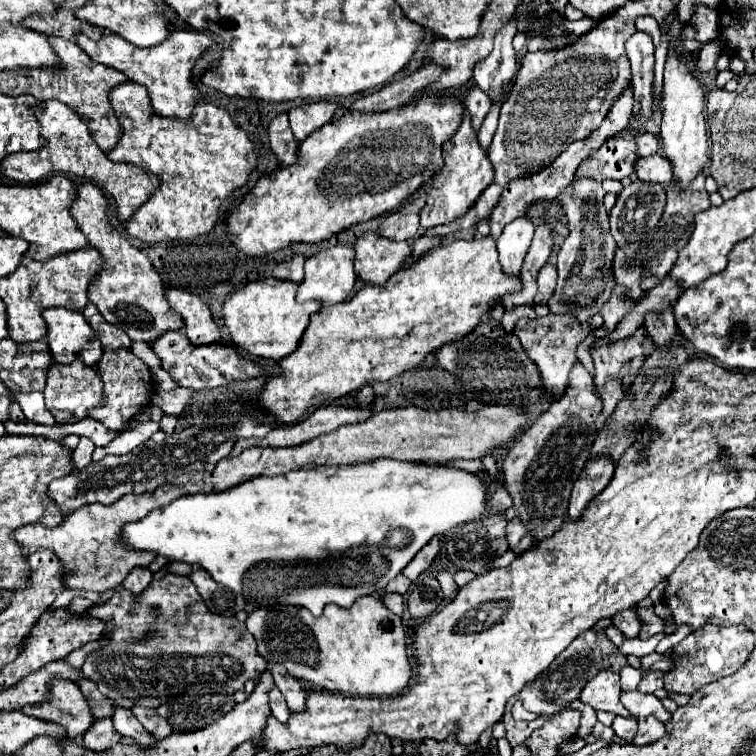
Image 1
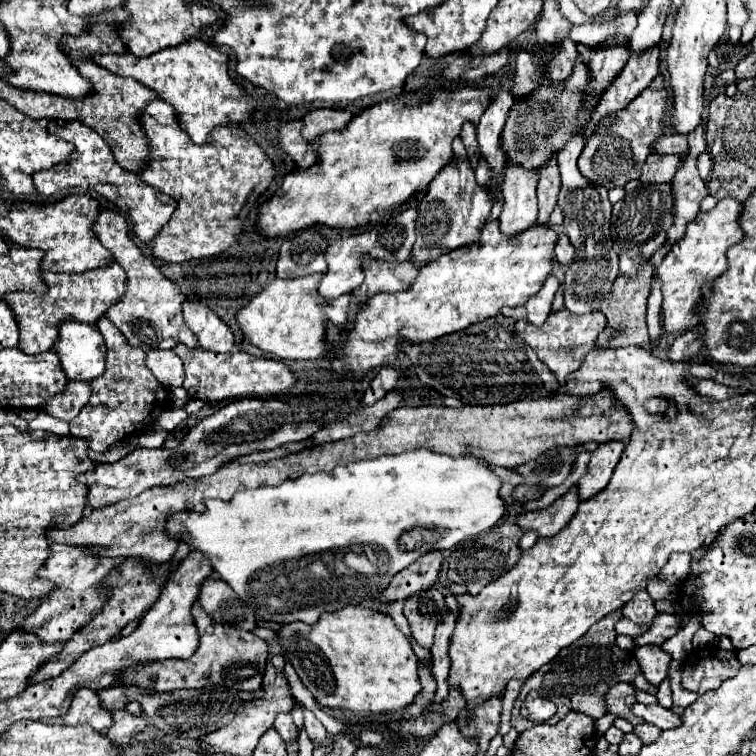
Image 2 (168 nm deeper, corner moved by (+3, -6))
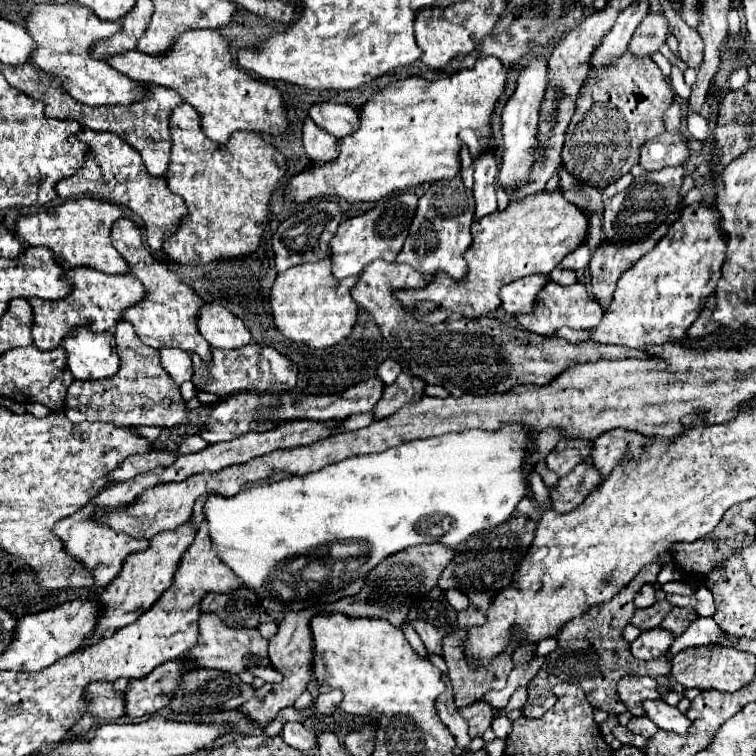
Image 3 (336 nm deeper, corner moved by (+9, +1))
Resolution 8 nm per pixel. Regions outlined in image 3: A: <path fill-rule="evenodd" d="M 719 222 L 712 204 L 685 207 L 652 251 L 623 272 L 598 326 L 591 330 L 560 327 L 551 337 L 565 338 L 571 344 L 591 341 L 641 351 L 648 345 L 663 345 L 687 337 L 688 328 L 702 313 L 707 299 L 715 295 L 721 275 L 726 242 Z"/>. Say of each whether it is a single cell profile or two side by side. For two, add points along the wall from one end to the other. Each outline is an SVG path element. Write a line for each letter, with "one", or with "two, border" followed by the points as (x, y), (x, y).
A: one

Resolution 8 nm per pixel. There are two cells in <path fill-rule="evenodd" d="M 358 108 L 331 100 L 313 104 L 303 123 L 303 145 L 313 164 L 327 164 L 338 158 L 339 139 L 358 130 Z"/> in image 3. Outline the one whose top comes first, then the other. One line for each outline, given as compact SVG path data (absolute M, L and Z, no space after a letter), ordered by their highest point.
M331 100L313 104L309 117L335 138L341 139L358 130L360 117L358 108Z
M310 117L303 123L303 145L313 164L327 164L338 158L339 139L321 129Z

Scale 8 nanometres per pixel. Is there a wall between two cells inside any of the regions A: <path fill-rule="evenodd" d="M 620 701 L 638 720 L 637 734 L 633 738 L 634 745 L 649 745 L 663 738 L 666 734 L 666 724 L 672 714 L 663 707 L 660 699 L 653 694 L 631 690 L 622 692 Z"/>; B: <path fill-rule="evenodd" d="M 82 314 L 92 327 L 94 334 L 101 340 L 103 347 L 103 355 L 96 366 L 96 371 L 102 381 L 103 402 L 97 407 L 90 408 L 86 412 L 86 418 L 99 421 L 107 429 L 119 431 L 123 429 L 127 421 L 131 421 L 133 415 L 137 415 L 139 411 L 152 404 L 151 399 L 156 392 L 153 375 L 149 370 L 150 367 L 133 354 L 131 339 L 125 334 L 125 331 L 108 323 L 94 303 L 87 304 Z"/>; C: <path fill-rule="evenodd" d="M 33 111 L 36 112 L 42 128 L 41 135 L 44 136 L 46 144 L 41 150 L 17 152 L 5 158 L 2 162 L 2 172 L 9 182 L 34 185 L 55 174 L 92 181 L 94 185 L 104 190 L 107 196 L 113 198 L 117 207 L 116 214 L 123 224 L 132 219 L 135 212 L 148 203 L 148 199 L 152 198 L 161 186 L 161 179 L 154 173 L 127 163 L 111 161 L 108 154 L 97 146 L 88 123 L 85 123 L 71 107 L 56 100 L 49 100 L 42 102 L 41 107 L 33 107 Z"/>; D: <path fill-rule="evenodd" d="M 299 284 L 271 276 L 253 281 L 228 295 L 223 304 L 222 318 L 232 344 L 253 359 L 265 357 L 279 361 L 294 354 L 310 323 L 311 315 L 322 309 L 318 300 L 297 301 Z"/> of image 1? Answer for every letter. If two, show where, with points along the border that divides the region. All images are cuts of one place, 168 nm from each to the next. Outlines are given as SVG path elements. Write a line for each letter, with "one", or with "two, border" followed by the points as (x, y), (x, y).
A: two, border (637, 719), (651, 715), (665, 724)
B: one
C: one
D: one

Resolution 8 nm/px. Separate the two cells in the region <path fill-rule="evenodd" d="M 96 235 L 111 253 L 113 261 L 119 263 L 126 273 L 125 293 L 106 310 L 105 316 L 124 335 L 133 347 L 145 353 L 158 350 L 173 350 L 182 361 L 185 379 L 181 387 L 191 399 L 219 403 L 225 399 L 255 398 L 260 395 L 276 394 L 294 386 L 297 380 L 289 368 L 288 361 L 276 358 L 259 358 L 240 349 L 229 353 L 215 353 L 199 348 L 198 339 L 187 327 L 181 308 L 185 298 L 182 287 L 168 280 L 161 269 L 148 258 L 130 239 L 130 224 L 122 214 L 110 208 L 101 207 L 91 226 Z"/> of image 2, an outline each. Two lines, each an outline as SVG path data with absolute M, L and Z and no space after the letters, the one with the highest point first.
M101 207L91 231L102 246L110 251L113 261L119 263L126 273L125 293L106 310L105 316L124 335L128 343L143 349L145 353L173 350L178 344L189 349L199 348L197 337L187 327L183 318L181 304L186 298L182 287L168 280L153 259L145 256L130 239L131 230L127 218L118 211Z
M178 344L174 347L173 353L182 361L185 371L185 379L181 387L184 387L191 399L201 399L205 403L276 394L293 387L297 380L296 375L289 368L288 361L276 358L262 359L240 349L229 353L215 353L202 348L189 349Z

